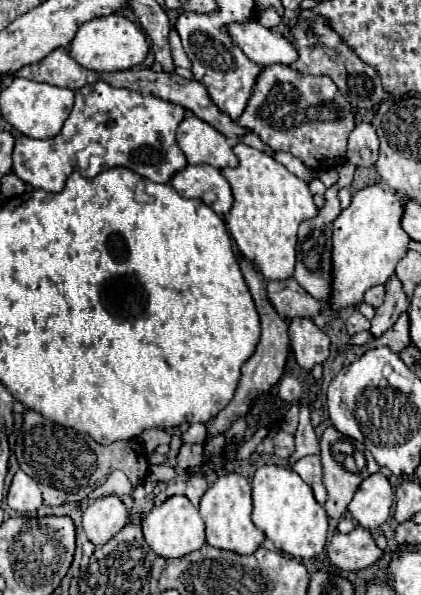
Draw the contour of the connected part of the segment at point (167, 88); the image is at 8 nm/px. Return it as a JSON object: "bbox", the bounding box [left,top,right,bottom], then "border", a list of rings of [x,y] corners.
{"bbox":[115,68,251,140],"border":[[[131,68],[131,70],[123,70],[121,74],[117,74],[121,78],[117,78],[115,84],[121,84],[125,88],[131,88],[143,96],[147,94],[153,94],[157,98],[163,98],[167,102],[173,102],[173,104],[179,104],[183,106],[185,110],[191,110],[197,118],[205,120],[207,124],[211,124],[213,128],[217,128],[223,136],[227,136],[229,140],[239,140],[241,136],[249,134],[251,130],[249,128],[243,128],[237,120],[231,120],[231,116],[227,116],[223,110],[219,110],[215,106],[215,102],[211,100],[207,88],[203,88],[203,84],[199,84],[199,80],[187,80],[187,78],[181,78],[177,74],[171,74],[171,72],[153,72],[151,68]]]}

